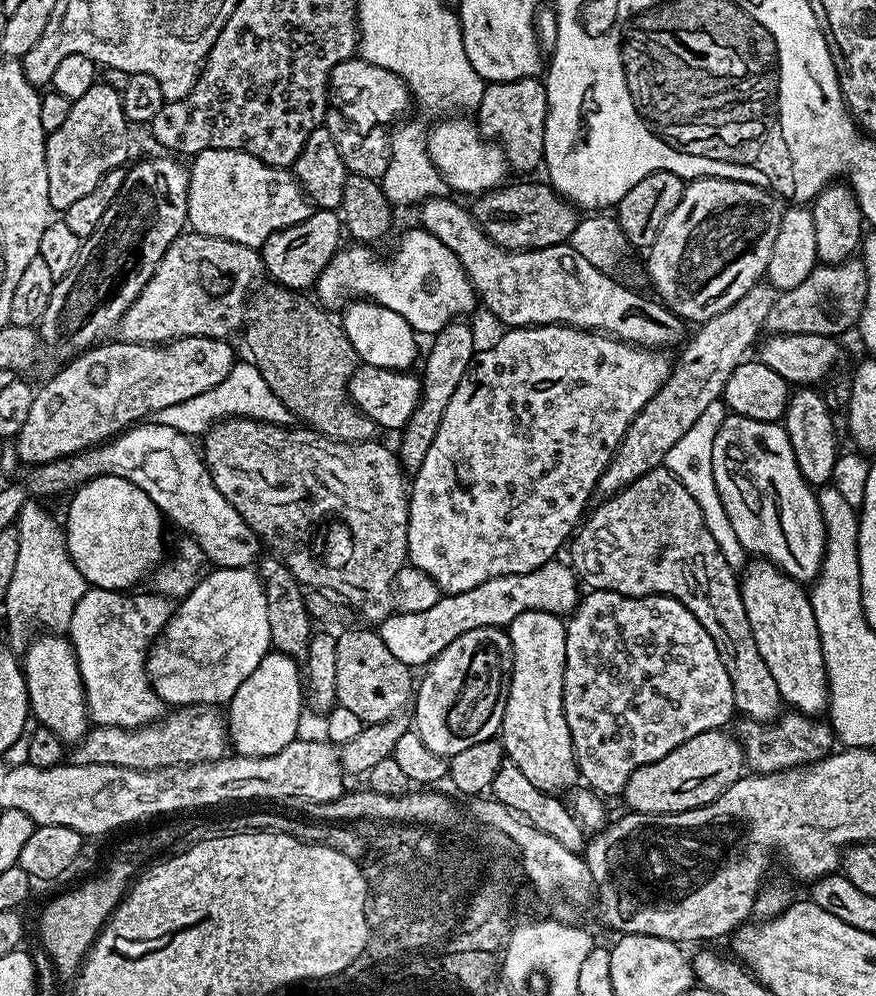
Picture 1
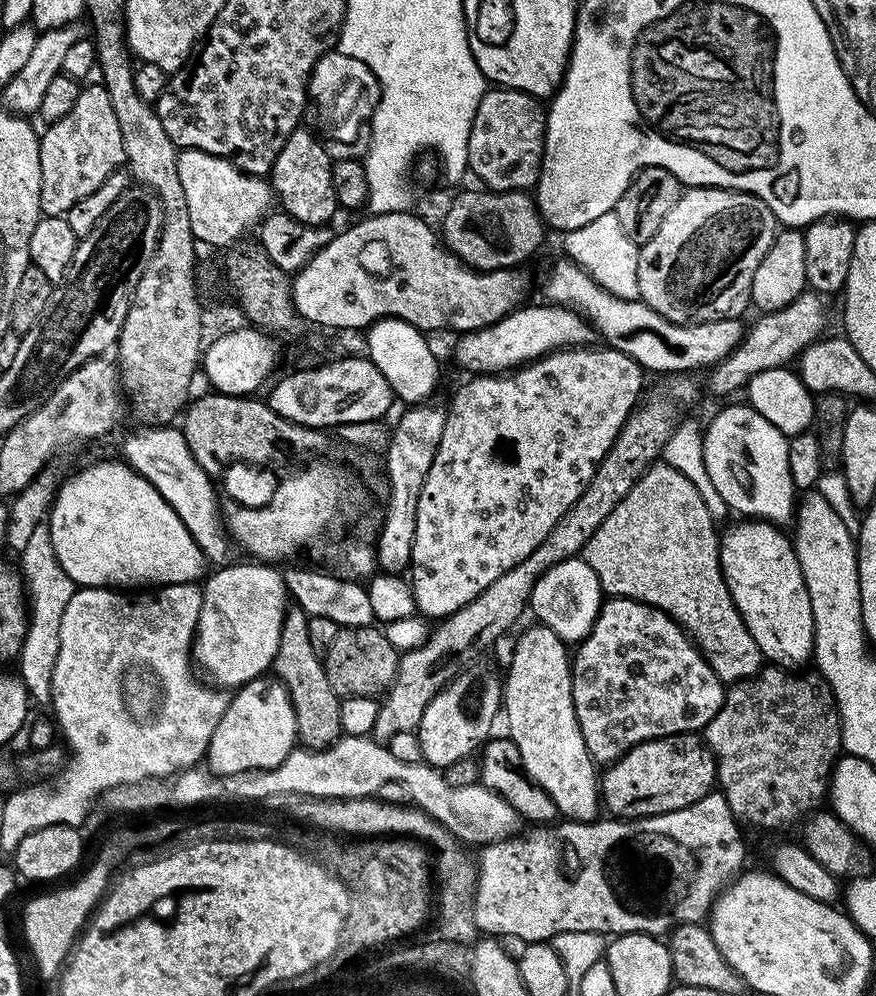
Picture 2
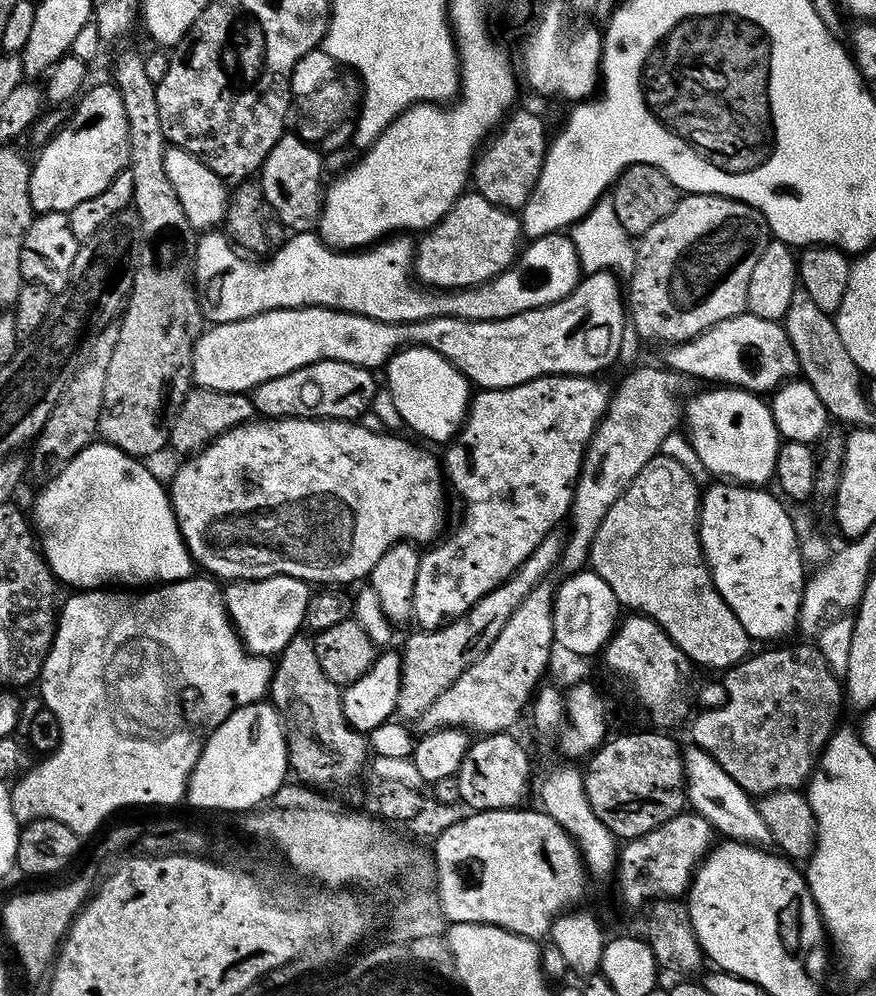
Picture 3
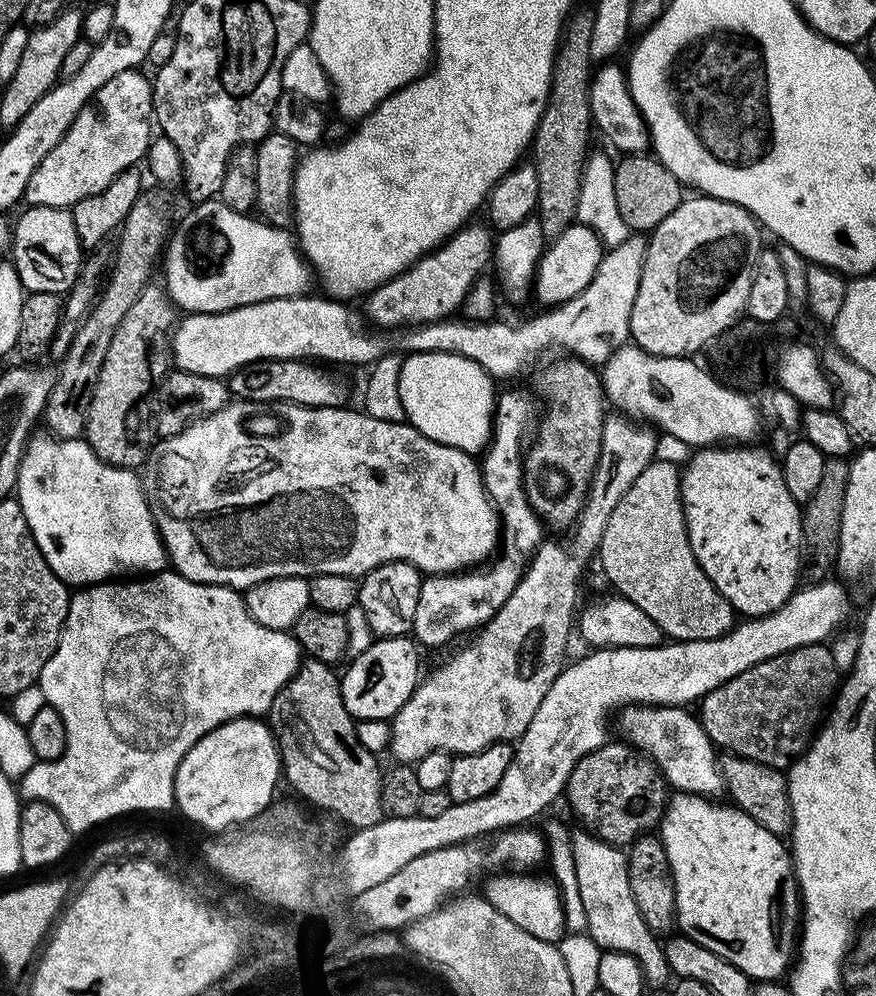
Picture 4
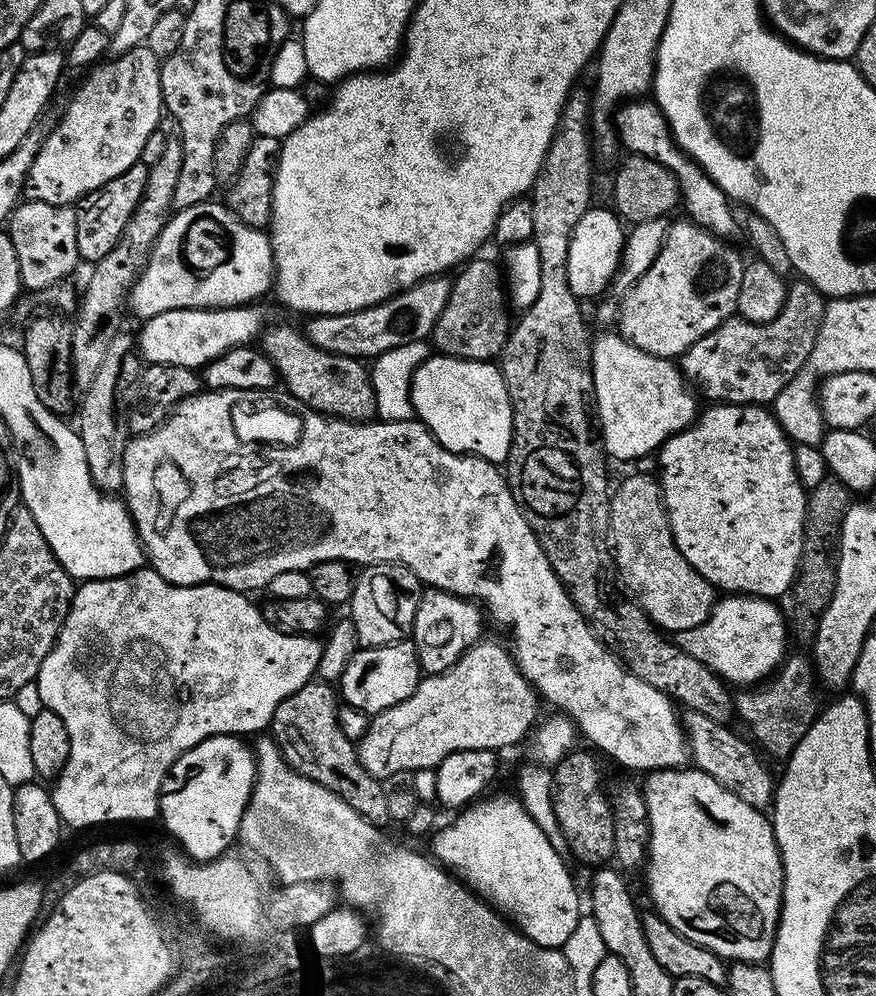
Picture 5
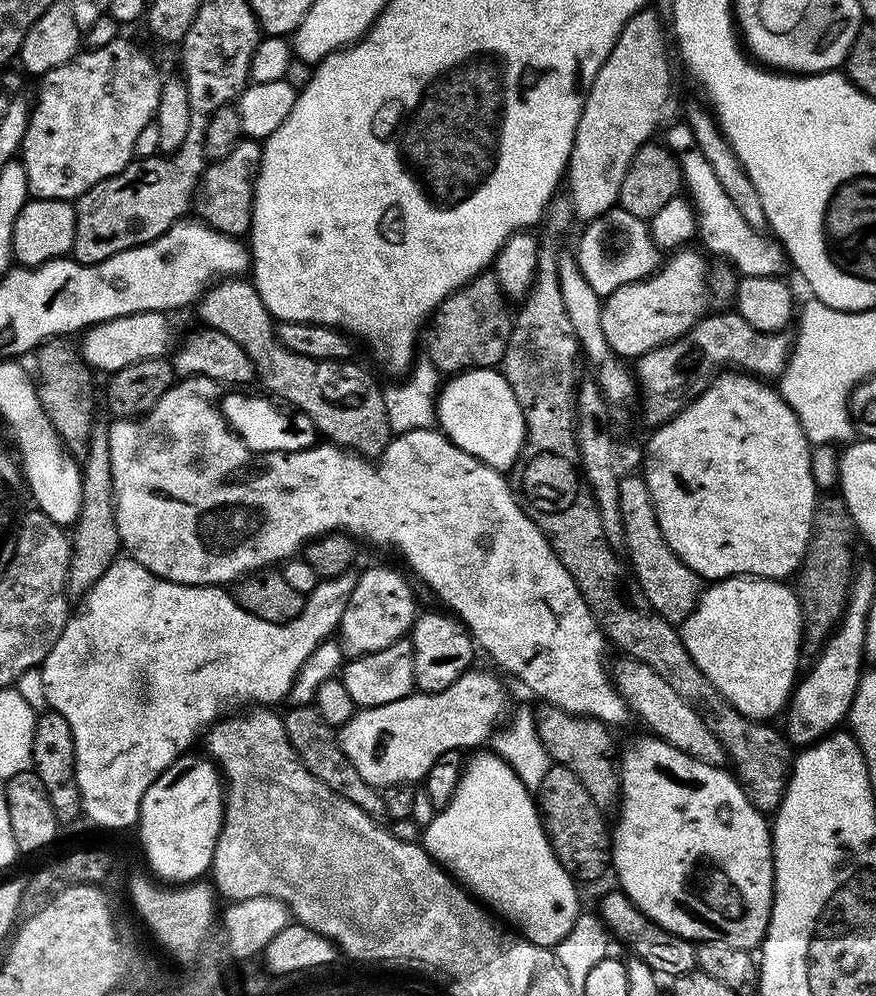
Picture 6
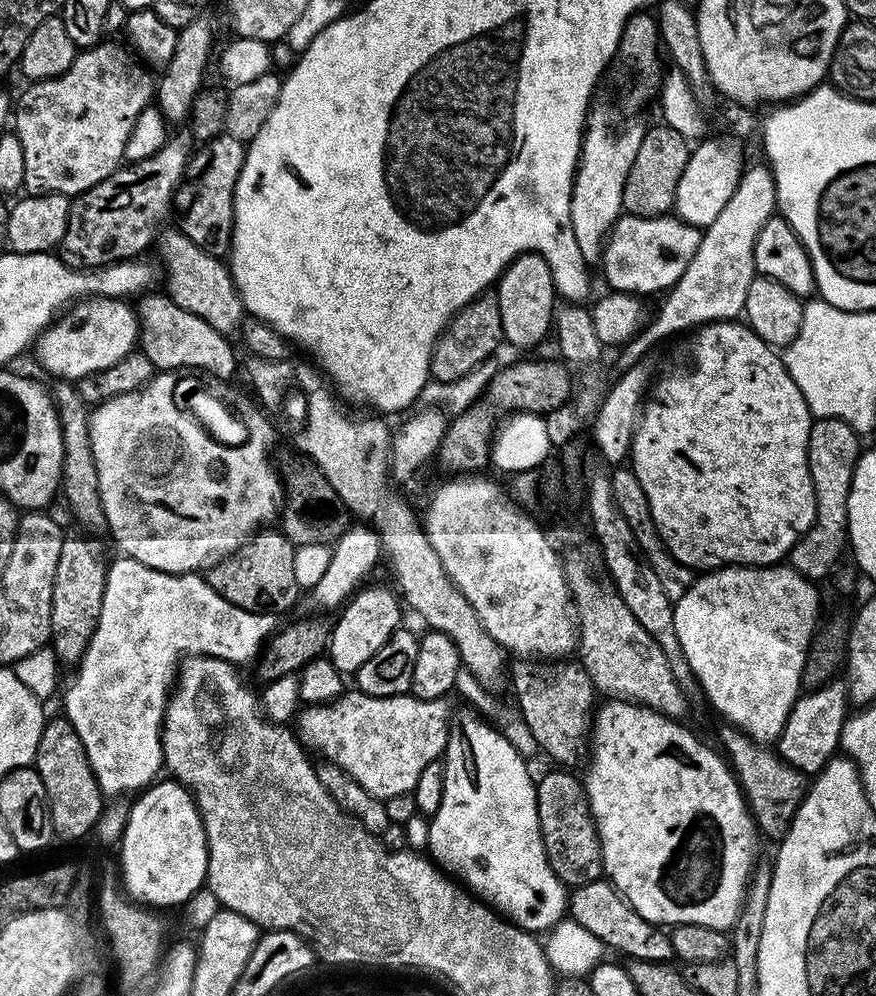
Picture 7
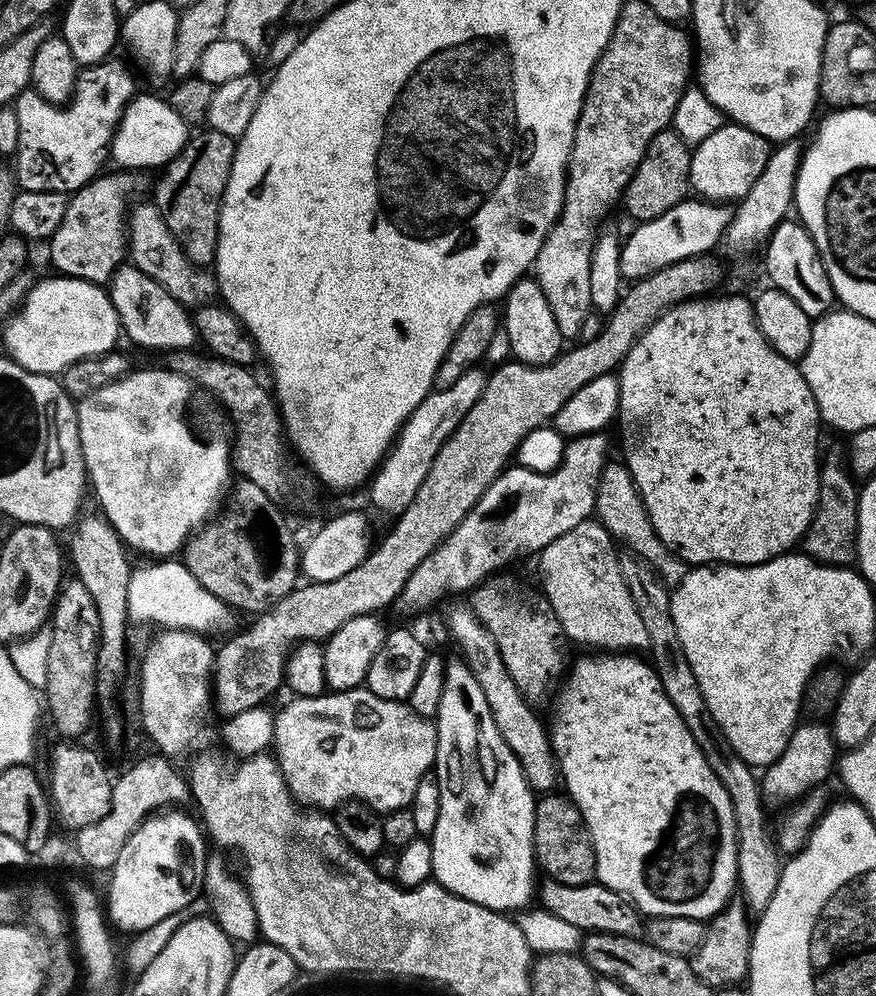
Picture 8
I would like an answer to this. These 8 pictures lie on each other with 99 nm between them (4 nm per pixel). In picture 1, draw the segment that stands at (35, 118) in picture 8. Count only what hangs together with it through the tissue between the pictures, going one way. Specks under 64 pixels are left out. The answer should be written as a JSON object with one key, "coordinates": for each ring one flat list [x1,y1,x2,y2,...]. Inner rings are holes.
{"coordinates":[[97,82,82,94,82,98,72,101,70,115,66,117,66,122,58,126,58,130,47,133,44,145,46,146,46,178,50,178,50,206,57,213,63,214,65,210,78,202,78,198,90,194,98,182,110,170,121,167,128,156,128,131,130,125,124,118,120,93,108,84]]}

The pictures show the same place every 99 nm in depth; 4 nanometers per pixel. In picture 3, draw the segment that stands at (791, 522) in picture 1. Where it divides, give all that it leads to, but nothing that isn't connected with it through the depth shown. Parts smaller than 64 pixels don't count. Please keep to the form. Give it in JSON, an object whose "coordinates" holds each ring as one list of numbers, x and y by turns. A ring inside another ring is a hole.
{"coordinates":[[712,386,709,392,700,392,692,401,687,401,686,404,686,435,688,440,694,446,694,454,698,454,698,458,702,458,702,466,704,467,705,473,711,474,713,472,713,477,716,478,727,478,729,481,735,482,737,484,746,484,749,486,764,486,773,479,776,470,776,455,780,449,782,443,782,437,780,431,776,429,776,423,772,417,771,407,767,403,764,404,759,395,754,392,748,392,745,388,733,388,731,386]]}

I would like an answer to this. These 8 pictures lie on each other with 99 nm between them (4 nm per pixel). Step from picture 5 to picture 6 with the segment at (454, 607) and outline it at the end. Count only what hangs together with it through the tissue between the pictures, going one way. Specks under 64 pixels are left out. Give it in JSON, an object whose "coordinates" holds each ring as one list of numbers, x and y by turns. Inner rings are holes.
{"coordinates":[[421,611,412,621,410,639,414,658,414,688,417,692,441,692,446,686,454,686,464,672,473,667,474,641,461,620,447,611]]}

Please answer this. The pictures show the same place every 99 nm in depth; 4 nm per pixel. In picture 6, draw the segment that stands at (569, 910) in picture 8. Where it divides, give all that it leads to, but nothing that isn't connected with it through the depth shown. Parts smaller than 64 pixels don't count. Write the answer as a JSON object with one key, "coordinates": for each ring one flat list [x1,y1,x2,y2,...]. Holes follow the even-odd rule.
{"coordinates":[[613,890,606,893,600,900,598,916,607,931,613,937,616,935,632,951,631,955,635,959,644,960,646,966,650,966,650,970,654,970,661,977,671,978,697,971,696,944,686,938,676,936,670,930,658,926,658,922,648,919,648,915,638,910,638,906,634,906,634,902,625,892]]}

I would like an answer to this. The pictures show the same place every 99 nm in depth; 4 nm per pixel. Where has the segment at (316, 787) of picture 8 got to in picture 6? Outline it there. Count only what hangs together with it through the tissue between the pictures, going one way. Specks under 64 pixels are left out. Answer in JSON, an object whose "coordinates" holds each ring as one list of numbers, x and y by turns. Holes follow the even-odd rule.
{"coordinates":[[476,671,464,672,462,678,454,682,454,686,446,686,446,690,441,692,413,691,406,698,398,698,398,702,386,702,386,706,357,710,345,724,339,725,338,739,342,754,350,758,354,770,358,770,358,774,362,774,362,778,366,778,370,786,383,790,395,784,415,785,423,781,430,766,434,766,434,762,438,762,442,754,465,750,464,748,479,749,483,745,480,743,483,740,485,743,497,725,505,719,509,708,508,692,504,689,503,682,495,676,497,673]]}

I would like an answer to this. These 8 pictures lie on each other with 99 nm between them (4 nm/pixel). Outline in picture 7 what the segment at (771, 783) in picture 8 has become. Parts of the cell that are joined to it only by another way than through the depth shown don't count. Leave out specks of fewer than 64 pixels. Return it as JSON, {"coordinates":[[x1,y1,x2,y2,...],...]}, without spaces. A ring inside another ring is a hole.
{"coordinates":[[833,678,820,688,805,691,796,697,794,706,786,718,786,726,782,726,780,739,775,741,775,751,781,760,785,760,799,772,821,772,837,755,842,726,849,715,848,686,843,679]]}

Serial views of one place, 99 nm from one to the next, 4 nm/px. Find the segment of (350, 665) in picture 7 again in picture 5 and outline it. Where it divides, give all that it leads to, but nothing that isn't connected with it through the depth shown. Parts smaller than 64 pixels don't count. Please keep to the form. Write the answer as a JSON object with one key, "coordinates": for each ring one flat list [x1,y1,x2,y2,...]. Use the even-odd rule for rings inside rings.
{"coordinates":[[369,564,359,569,350,601,357,645,377,648,411,637,422,595,420,579,405,564]]}

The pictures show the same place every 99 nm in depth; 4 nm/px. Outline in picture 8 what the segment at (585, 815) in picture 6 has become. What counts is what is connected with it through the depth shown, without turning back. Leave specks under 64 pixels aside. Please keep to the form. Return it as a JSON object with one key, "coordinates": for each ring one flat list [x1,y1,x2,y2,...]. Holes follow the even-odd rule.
{"coordinates":[[544,794,536,801,532,848,536,852,539,871,547,879,557,880,566,886,591,884,596,880,596,855,588,827,570,797,567,794,556,795]]}

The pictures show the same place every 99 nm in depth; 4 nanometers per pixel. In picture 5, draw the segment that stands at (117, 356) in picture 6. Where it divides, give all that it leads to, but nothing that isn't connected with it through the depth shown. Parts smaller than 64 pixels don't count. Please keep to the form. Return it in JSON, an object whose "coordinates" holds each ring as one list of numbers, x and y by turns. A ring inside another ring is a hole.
{"coordinates":[[256,306,238,308,183,308,166,310,143,321,138,332,138,352,150,364,186,366,197,370,226,354,231,348,251,345,261,335,266,319]]}

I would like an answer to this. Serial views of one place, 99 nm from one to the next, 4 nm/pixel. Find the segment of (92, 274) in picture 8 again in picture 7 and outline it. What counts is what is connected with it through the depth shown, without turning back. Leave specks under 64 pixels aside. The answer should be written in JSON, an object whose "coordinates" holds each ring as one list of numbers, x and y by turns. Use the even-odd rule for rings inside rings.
{"coordinates":[[187,131,180,132,164,143,150,158,125,163,117,168,114,174,107,176,98,186,71,197,68,205,68,221,66,234,62,238,58,255,63,264,71,268,91,270,104,268,108,264,119,264,122,260,139,257,153,247,158,233,161,231,164,219,174,208,176,189,184,180,184,172,188,169,188,162,194,155,194,140]]}

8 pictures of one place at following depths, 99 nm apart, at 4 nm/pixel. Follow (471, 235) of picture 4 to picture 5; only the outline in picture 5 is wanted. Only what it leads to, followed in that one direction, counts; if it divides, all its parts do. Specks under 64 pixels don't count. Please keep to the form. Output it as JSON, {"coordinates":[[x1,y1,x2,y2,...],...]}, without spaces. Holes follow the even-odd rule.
{"coordinates":[[447,275,431,276,369,308,346,314,309,315,305,319,308,321,302,324,302,331,305,338,318,346,318,350,342,354,361,362,371,362,396,346,419,340,427,341,442,310,446,310,446,298,450,298,451,289,452,280]]}

